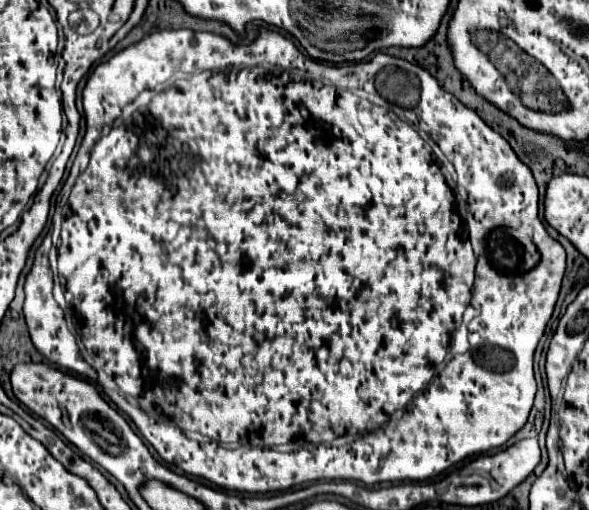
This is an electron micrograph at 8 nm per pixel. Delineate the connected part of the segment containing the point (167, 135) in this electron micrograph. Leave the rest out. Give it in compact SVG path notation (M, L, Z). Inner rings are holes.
M157 31L157 33L153 33L153 35L149 35L149 37L145 37L145 39L143 39L143 41L139 41L139 43L135 43L135 45L129 45L129 47L127 47L127 49L123 49L123 51L119 51L119 53L117 53L117 55L115 55L115 57L111 57L111 59L109 59L109 61L107 61L107 63L101 63L101 65L97 65L97 67L95 67L95 71L93 71L93 73L91 73L91 75L89 75L89 79L87 79L87 83L85 83L85 89L83 89L83 109L85 109L85 121L87 121L87 133L85 133L85 137L83 137L83 143L81 143L81 146L80 146L80 148L79 148L79 151L78 151L78 154L77 154L77 156L76 156L76 163L75 163L75 165L79 165L79 168L80 168L80 171L81 171L81 172L82 172L82 171L83 171L83 170L84 170L84 169L85 169L85 168L86 168L86 167L87 167L87 165L88 165L88 163L89 163L89 157L90 157L90 152L91 152L91 163L89 163L89 167L87 167L87 169L85 169L85 173L81 173L81 177L79 177L79 179L77 179L77 185L75 185L75 187L73 187L73 191L71 191L71 195L69 195L69 213L67 213L67 215L65 215L65 221L63 221L63 219L64 219L64 218L63 218L63 215L62 215L62 213L61 213L61 211L56 211L56 213L55 213L55 214L54 214L54 216L53 216L53 218L52 218L52 225L51 225L51 230L50 230L50 235L51 235L51 237L50 237L50 236L46 236L46 237L45 237L45 238L44 238L44 239L43 239L43 241L42 241L42 243L41 243L41 245L40 245L40 247L39 247L39 248L38 248L38 249L37 249L37 251L36 251L36 254L35 254L35 263L33 263L33 269L31 269L31 271L29 271L29 275L27 275L27 281L25 281L25 305L23 305L23 313L25 313L25 321L27 321L27 327L29 327L29 335L31 335L31 341L33 341L33 345L35 345L35 347L37 347L37 351L39 351L39 353L41 353L41 355L45 355L45 357L47 357L47 361L49 361L49 363L53 363L53 365L59 365L59 367L63 367L63 369L73 369L73 371L77 371L77 373L81 373L81 375L85 375L85 377L89 377L89 379L93 379L93 381L96 381L96 382L97 382L97 383L98 383L98 384L99 384L99 385L101 385L101 386L103 386L103 391L104 391L104 392L105 392L105 394L106 394L106 395L109 395L109 397L111 397L111 399L113 399L113 403L115 403L115 405L117 405L117 407L119 407L119 409L121 409L121 411L123 411L123 413L127 413L127 415L129 415L129 417L131 417L131 421L133 421L133 423L135 423L135 425L137 425L137 429L139 429L139 433L141 433L141 435L143 435L143 437L145 437L145 439L147 439L147 441L149 441L149 443L151 443L151 445L153 445L153 447L155 447L155 451L157 451L157 453L159 453L159 455L161 455L161 459L165 459L165 461L167 461L167 463L171 463L171 465L175 465L175 467L179 467L179 469L183 469L183 471L185 471L185 473L191 473L191 475L199 475L199 477L203 477L203 479L209 479L209 481L211 481L211 483L215 483L215 485L219 485L219 487L225 487L225 489L231 489L231 491L249 491L249 493L267 493L267 491L285 491L285 489L291 489L291 487L295 487L295 485L301 485L301 483L311 483L311 481L319 481L319 479L327 479L327 481L333 481L333 479L353 479L353 481L359 481L359 483L365 483L365 485L373 485L373 483L381 483L381 481L425 481L425 479L431 479L431 477L435 477L435 475L439 475L439 473L443 473L443 471L445 471L445 469L449 469L449 467L453 467L453 465L455 465L455 463L459 463L459 461L463 461L463 459L465 459L465 457L471 457L471 455L477 455L477 453L485 453L485 451L489 451L489 449L495 449L495 447L501 447L501 445L505 445L505 443L507 443L507 441L509 441L509 439L511 439L511 437L513 437L513 435L515 435L515 433L517 433L517 431L519 431L519 429L521 429L521 427L523 427L523 425L525 425L525 421L527 421L527 417L529 417L529 411L531 411L531 407L533 407L533 399L535 399L535 393L537 393L537 383L535 383L535 375L533 375L533 353L535 353L535 349L537 349L537 343L539 343L539 339L541 339L541 337L543 337L543 333L545 333L545 327L547 327L547 321L549 321L549 319L551 319L551 313L553 313L553 307L555 307L555 303L557 303L557 297L559 297L559 287L561 287L561 279L563 279L563 271L565 271L565 249L563 249L563 247L561 247L561 243L557 243L557 241L555 241L555 239L551 239L551 237L549 237L549 233L547 233L547 231L545 231L545 227L543 227L543 223L541 223L541 219L539 219L539 211L537 211L537 203L539 203L539 191L537 191L537 185L535 185L535 179L533 179L533 175L531 175L531 173L529 173L529 167L527 167L527 165L525 165L525 163L521 163L521 161L519 161L519 157L517 157L517 155L515 155L515 153L513 153L513 149L509 149L509 143L507 143L507 141L505 141L505 139L503 139L503 137L501 137L501 135L499 135L499 133L495 133L495 131L493 131L493 129L489 129L489 125L487 125L487 123L485 123L485 121L483 121L483 119L481 119L481 117L479 117L479 115L477 115L477 113L475 113L475 111L473 111L473 109L469 109L469 107L465 107L465 105L463 105L463 103L461 103L461 101L459 101L459 99L457 99L457 97L453 97L453 95L451 95L451 93L447 93L447 91L445 91L445 89L443 89L443 87L439 87L439 83L437 83L437 81L435 81L435 79L433 79L433 77L431 77L431 75L429 75L429 73L427 73L427 71L425 71L425 69L421 69L421 67L417 67L417 65L413 65L413 63L409 63L409 61L403 61L403 59L395 59L395 57L389 57L389 55L385 55L385 53L377 53L377 55L375 55L375 57L373 57L373 59L371 59L371 61L369 61L369 63L359 63L359 65L345 65L345 67L333 67L333 65L325 65L325 63L317 63L317 61L313 61L313 59L309 59L309 57L305 57L305 55L303 55L303 53L301 53L301 51L299 51L299 49L297 49L297 47L295 47L295 45L293 45L293 41L289 41L289 39L285 39L285 37L283 37L283 35L279 35L279 33L273 33L273 31L261 31L261 35L259 35L259 39L257 39L257 41L253 41L253 43L249 43L249 45L233 45L233 43L229 43L229 41L227 41L227 39L223 39L223 37L217 37L217 35L211 35L211 33L193 33L193 31ZM379 85L391 85L391 101L385 101L385 99L383 99L383 95L381 95L381 93L379 93ZM349 101L369 101L369 103L371 103L371 105L369 105L369 107L371 107L371 115L369 115L369 129L367 129L367 125L361 125L361 129L349 129L349 127L351 127L351 125L349 125L349 123L351 123L351 115L353 115L353 123L355 123L355 119L357 119L357 121L359 121L359 123L361 123L361 121L363 121L363 119L365 119L365 107L349 107ZM373 101L385 101L385 103L387 103L387 105L389 105L389 109L385 109L385 107L381 107L381 105L375 105L375 103L373 103ZM126 119L129 119L129 121L125 121L125 125L129 125L129 127L131 127L131 131L133 131L133 133L137 133L137 135L127 135L127 127L125 127L125 125L121 125L121 124L122 124L122 123L123 123L123 122L124 122L124 120L126 120ZM113 123L114 123L114 126L116 126L116 127L115 127L115 129L111 129L111 133L109 133L109 135L107 135L107 137L103 137L103 139L99 139L99 135L101 135L101 129L103 129L103 125L112 125L112 126L113 126ZM417 129L421 129L421 131L431 131L431 139L433 139L433 141L435 141L435 143L437 143L437 145L439 145L439 149L441 149L441 151L443 151L443 155L445 155L445 157L447 157L447 159L449 159L449 161L451 161L451 163L453 163L453 167L455 167L455 171L457 171L457 177L459 177L459 179L457 179L457 181L459 181L459 183L461 183L461 185L463 185L463 187L465 187L465 191L467 191L467 205L469 205L469 211L471 211L471 215L473 215L473 219L475 219L475 221L477 221L477 223L479 223L479 229L481 229L481 233L483 233L483 245L485 245L485 251L483 251L483 253L481 253L481 255L479 255L479 257L477 257L477 259L475 259L475 253L473 253L473 249L471 249L471 241L469 241L469 235L467 235L467 231L465 231L465 221L463 221L463 217L461 217L461 213L459 213L459 209L457 209L457 201L455 201L455 193L453 193L453 191L451 191L451 189L449 189L449 185L447 185L447 179L445 179L445 173L443 173L443 169L441 169L441 165L439 165L439 163L437 163L437 161L435 161L435 159L431 159L431 155L429 155L429 153L431 153L431 149L429 149L429 145L427 145L427 143L425 143L425 141L423 141L423 139L421 139L421 135L419 135L419 133L417 133ZM57 253L59 253L59 281L61 281L61 287L63 287L63 291L65 291L65 299L67 299L67 305L69 305L69 307L71 307L71 309L73 309L73 311L75 311L75 315L77 315L77 327L79 327L79 335L81 335L81 338L80 338L80 339L77 339L77 340L76 340L76 338L75 338L75 336L74 336L74 334L73 334L73 332L72 332L72 331L71 331L71 330L72 330L72 329L70 329L70 328L69 328L69 327L67 327L67 323L65 323L65 315L63 315L63 311L61 311L61 309L59 309L59 305L57 305L57 303L55 303L55 299L53 299L53 271L56 271L56 270L55 270L55 269L57 269ZM475 261L477 261L477 269L475 269L475 283L473 283L473 297L471 297L471 281L473 281L473 267L475 267ZM469 299L471 299L471 305L473 305L473 307L475 307L475 309L477 309L477 311L479 311L479 313L477 313L477 317L473 317L473 319L471 319L471 323L469 323L469 343L471 343L471 351L465 351L465 353L463 353L463 355L453 355L453 357L451 357L451 361L449 361L449 363L447 363L447 365L445 365L445 369L443 369L443 371L439 371L439 373L437 373L437 367L439 367L439 365L441 365L441 363L443 363L443 361L445 361L445 357L447 357L447 353L449 353L449 341L451 341L451 335L453 335L453 331L455 331L455 329L457 329L457 327L459 327L459 325L461 325L461 317L463 317L463 311L465 311L465 307L467 307L467 305L469 305ZM187 433L201 433L201 435L203 435L203 437L207 437L207 439L209 439L209 441L197 441L197 439L189 439L189 437L187 437Z

